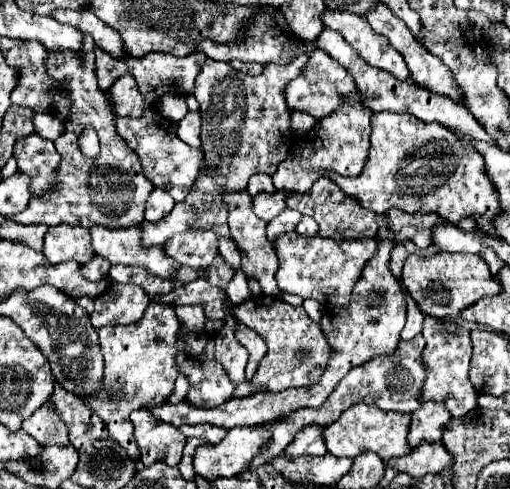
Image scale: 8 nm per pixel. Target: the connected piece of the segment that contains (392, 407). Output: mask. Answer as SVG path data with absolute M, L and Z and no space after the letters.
M417 335L411 341L399 341L393 355L381 355L381 357L371 359L369 363L349 371L349 375L345 375L345 379L341 379L341 383L335 387L335 391L329 395L329 399L321 407L297 409L287 419L265 423L263 427L271 431L271 443L253 457L253 463L249 463L247 471L257 469L261 465L269 465L277 455L281 455L285 451L285 447L293 441L295 433L301 431L303 427L307 427L307 425L327 427L333 421L337 421L341 417L341 413L347 411L351 405L365 403L365 405L377 405L379 409L385 409L385 411L407 411L407 413L415 411L421 405L419 395L421 395L421 387L423 387L423 379L425 379L425 367L421 363L423 349L425 349L423 335Z

